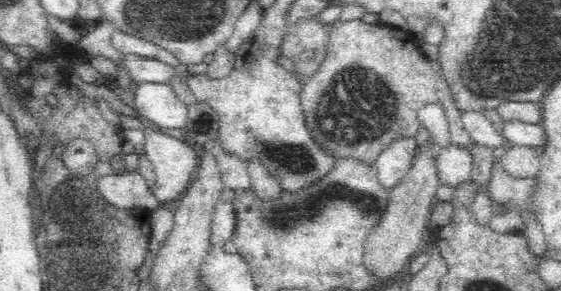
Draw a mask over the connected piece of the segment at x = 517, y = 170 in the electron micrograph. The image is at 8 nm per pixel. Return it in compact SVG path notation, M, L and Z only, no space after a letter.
M513 146L507 148L501 158L503 170L513 178L535 178L541 168L539 148L533 146Z

